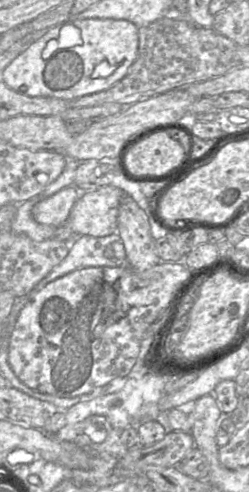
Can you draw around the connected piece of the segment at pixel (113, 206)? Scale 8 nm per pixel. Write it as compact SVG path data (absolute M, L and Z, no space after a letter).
M117 185L80 192L67 221L74 235L104 237L116 233L122 197L123 190Z

